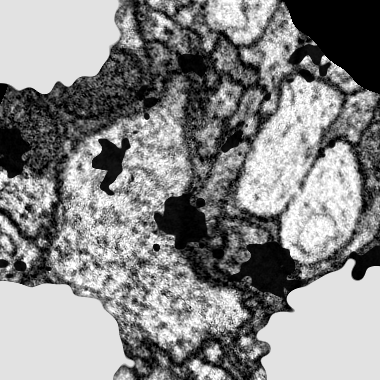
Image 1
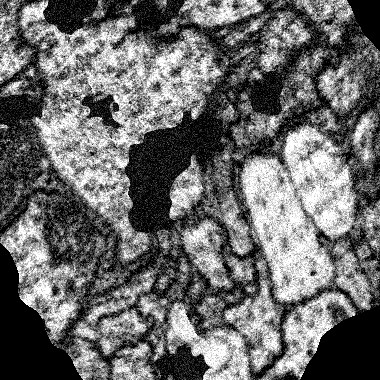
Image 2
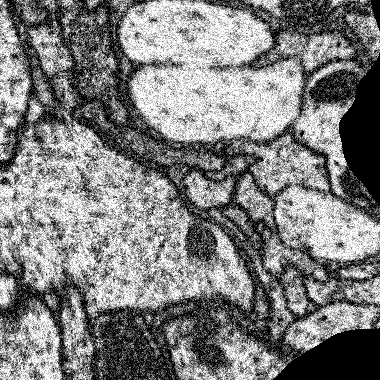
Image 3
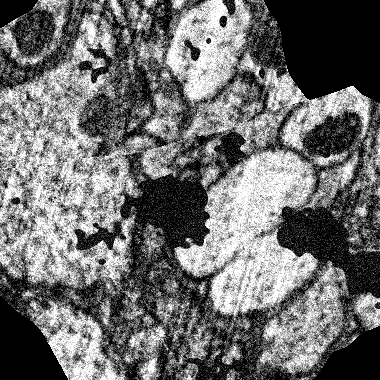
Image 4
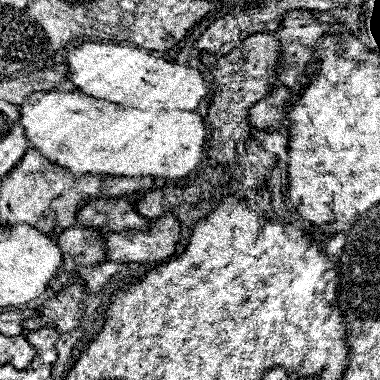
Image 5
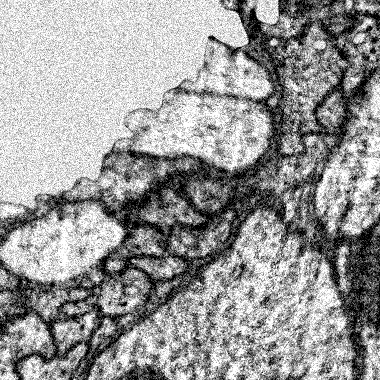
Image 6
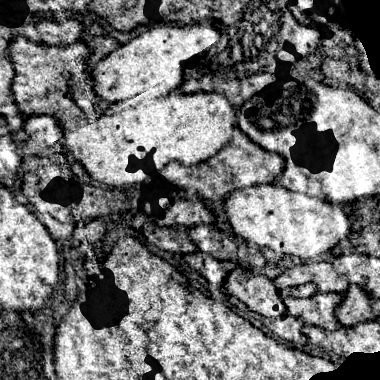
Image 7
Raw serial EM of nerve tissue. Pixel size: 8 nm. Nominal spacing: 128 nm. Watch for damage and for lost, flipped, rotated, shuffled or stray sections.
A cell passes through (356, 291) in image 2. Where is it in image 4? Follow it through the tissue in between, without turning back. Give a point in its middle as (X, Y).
(332, 180)

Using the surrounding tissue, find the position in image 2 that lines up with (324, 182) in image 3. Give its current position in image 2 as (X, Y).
(260, 354)

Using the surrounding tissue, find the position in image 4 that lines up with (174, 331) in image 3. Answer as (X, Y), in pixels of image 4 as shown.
(22, 70)

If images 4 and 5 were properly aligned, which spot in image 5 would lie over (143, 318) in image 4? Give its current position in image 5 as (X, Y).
(241, 126)

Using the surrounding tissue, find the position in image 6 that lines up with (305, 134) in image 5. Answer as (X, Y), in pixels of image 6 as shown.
(350, 124)

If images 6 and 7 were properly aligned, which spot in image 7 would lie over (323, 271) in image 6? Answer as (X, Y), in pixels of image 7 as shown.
(54, 312)

